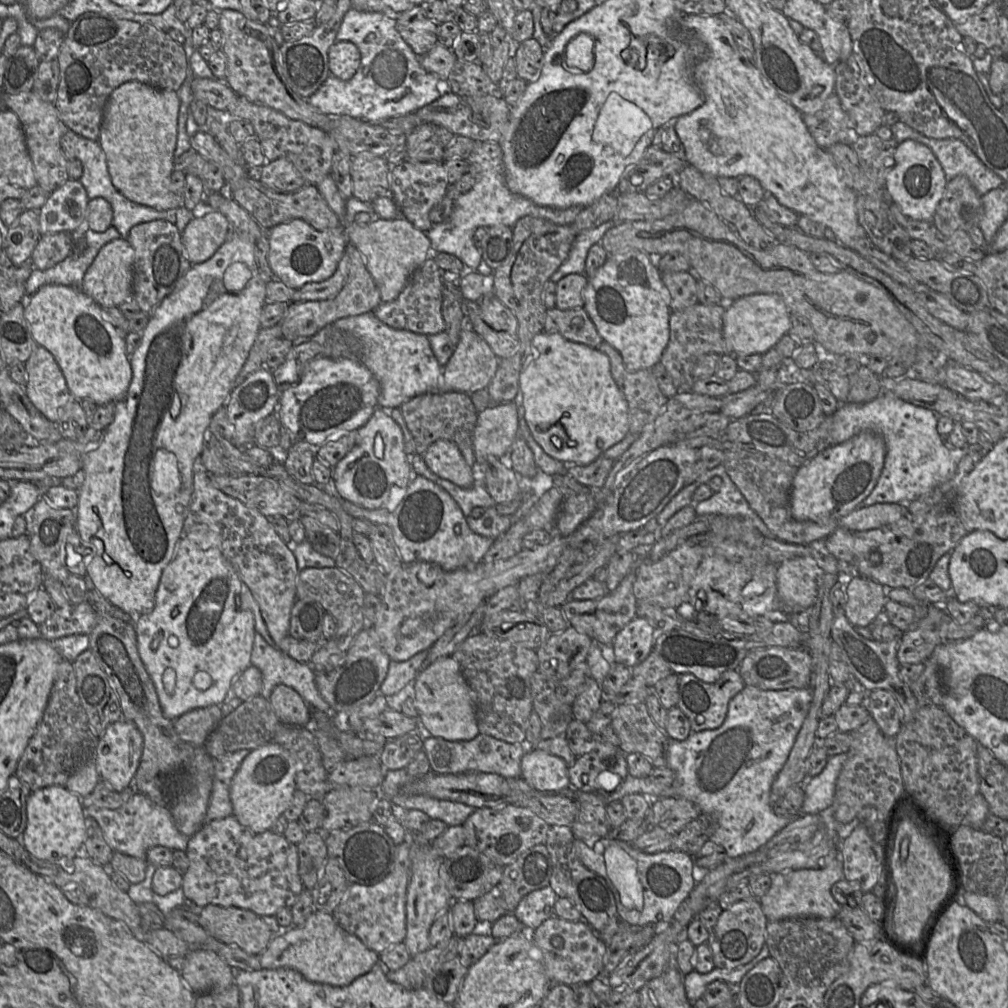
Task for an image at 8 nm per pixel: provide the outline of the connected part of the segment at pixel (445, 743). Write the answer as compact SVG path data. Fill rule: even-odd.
M478 733L469 741L449 741L440 737L426 736L423 749L432 772L437 774L461 774L484 772L498 774L505 779L521 777L521 759L528 750L524 743L508 743L492 736Z

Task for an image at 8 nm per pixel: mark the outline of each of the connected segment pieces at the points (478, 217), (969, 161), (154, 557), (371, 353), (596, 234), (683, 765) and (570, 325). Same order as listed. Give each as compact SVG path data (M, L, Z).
M475 141L474 148L467 159L468 164L476 170L476 182L472 189L454 200L451 216L441 222L434 223L425 232L431 243L431 253L446 252L460 259L467 270L477 270L482 257L481 249L473 244L473 233L477 227L506 225L512 228L524 216L546 219L557 225L571 225L583 207L571 206L557 209L539 206L526 197L511 192L506 184L505 166L502 149L497 142Z
M948 138L943 139L943 143L952 144L930 145L943 168L947 182L958 175L966 176L981 197L1004 185L1003 179L987 168L962 141Z
M230 232L226 241L215 254L205 262L193 264L178 283L174 291L167 296L150 317L142 332L142 341L132 356L132 380L126 396L115 403L113 421L103 430L99 443L82 455L84 481L78 490L78 504L75 509L75 528L84 546L91 551L86 574L91 578L95 589L112 605L129 615L141 615L150 612L155 606L156 592L165 567L174 557L180 539L184 535L184 522L193 491L193 475L198 467L203 467L200 454L206 446L208 427L214 413L228 400L235 388L235 380L241 371L250 349L261 330L260 316L266 304L266 282L255 258L254 247L248 240L241 239Z
M373 312L338 319L331 326L321 329L311 339L318 339L318 342L324 346L325 341L334 338L337 331L343 332L359 342L360 352L358 355L360 361L372 372L380 384L378 406L382 409L399 408L403 403L417 395L437 392L438 387L441 387L443 367L449 361L456 347L445 331L426 336L408 330L395 329L380 321Z
M609 220L596 228L584 230L577 234L572 243L568 257L553 273L550 280L553 283L557 283L568 274L584 274L585 260L590 247L596 243L600 243L606 231L616 224L616 221Z
M745 685L729 702L723 724L713 730L691 732L683 741L668 739L668 767L675 772L674 795L694 803L714 821L710 840L721 845L728 858L755 852L782 830L793 817L780 817L771 807L772 783L783 768L808 714L812 693L808 688L762 690Z
M556 307L546 311L543 328L547 333L558 333L566 340L597 348L603 341L585 309L560 310Z

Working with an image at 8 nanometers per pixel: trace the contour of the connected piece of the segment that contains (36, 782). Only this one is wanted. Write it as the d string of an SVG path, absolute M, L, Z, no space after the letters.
M62 659L43 716L18 761L14 775L31 792L53 785L65 787L73 773L95 759L99 738L89 725L77 693L73 663Z

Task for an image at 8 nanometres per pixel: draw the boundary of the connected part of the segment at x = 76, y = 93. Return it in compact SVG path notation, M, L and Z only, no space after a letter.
M86 12L70 25L58 56L59 85L53 103L60 120L74 133L99 141L104 107L110 94L128 81L177 92L187 77L184 49L149 24L120 19L106 13Z

